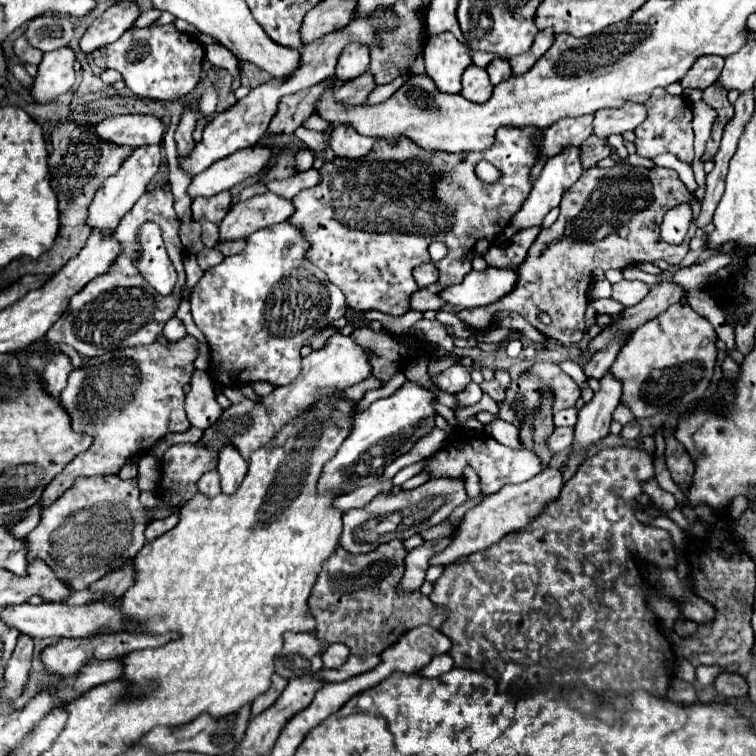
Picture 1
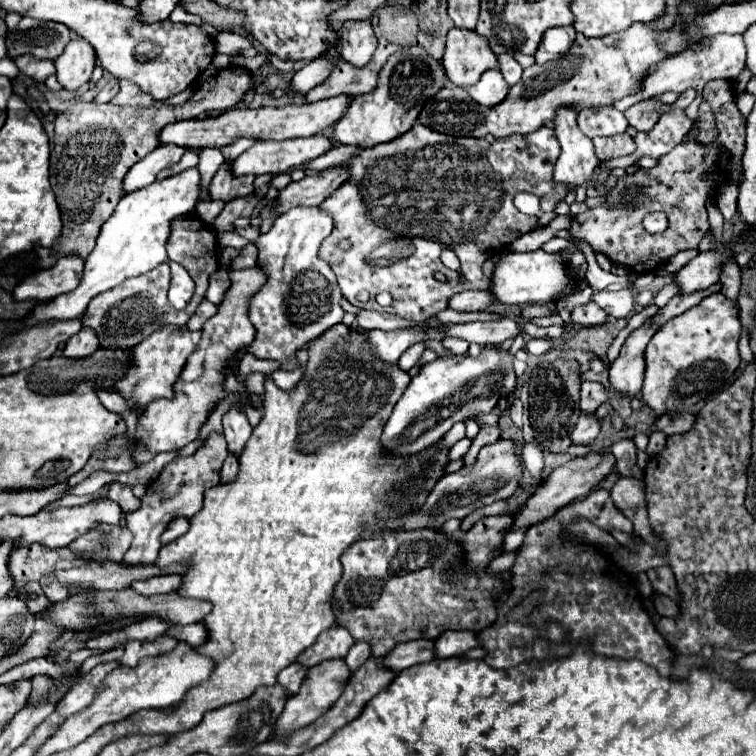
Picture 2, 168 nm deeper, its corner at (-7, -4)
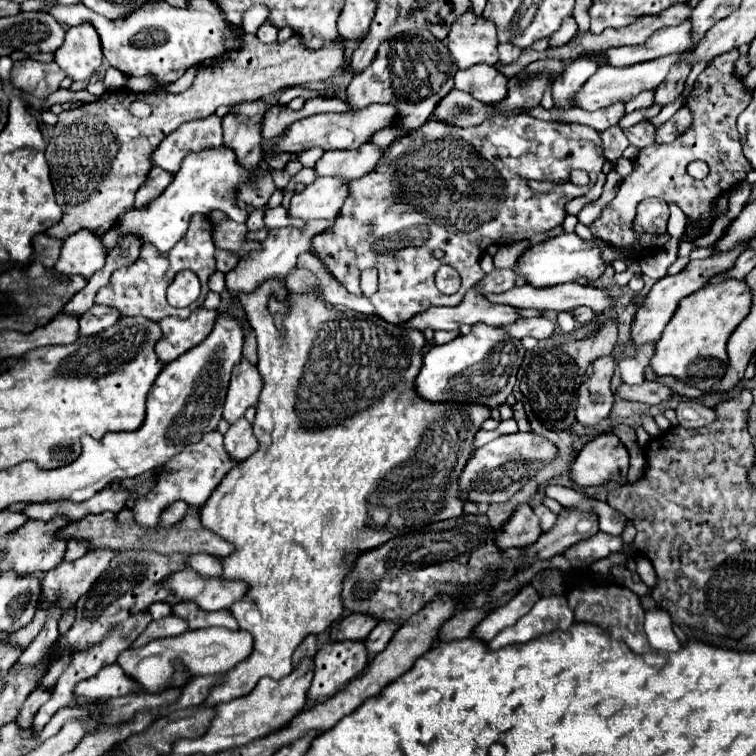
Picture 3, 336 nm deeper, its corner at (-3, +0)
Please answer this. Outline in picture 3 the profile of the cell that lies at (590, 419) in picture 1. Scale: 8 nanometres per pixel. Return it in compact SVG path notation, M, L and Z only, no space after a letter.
M736 245L736 249L732 249L732 253L716 253L716 255L708 257L708 259L702 259L702 261L690 261L688 267L686 267L684 271L680 271L678 275L670 275L670 277L660 279L660 281L652 287L652 291L646 295L644 305L638 309L636 319L634 319L634 323L632 323L630 335L632 335L634 345L642 345L642 343L646 343L646 341L658 341L660 335L662 335L662 331L664 331L664 327L666 327L668 321L672 319L672 315L674 315L674 311L676 311L680 299L684 299L684 297L692 295L694 291L702 289L704 285L708 285L708 281L710 281L712 277L730 271L730 269L734 267L738 255L740 255L742 251L746 251L746 249L748 249L748 245Z

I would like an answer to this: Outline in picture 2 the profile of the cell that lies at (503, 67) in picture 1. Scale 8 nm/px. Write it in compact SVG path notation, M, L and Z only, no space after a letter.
M500 55L498 63L500 63L500 71L502 71L506 83L508 85L516 85L516 81L520 81L522 67L514 61L514 57L512 55Z

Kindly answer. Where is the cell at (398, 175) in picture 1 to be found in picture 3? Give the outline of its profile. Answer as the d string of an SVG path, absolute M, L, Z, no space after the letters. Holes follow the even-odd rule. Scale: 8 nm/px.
M500 115L498 119L486 121L484 127L486 127L486 125L492 125L492 129L496 129L496 143L490 143L486 135L474 135L474 137L470 137L470 139L464 139L464 131L480 133L482 127L468 127L468 129L464 129L464 127L444 125L444 123L434 121L434 119L430 119L430 121L428 121L426 125L422 125L418 131L414 131L414 135L394 141L394 143L386 149L384 157L380 159L380 163L376 165L374 171L370 171L368 175L364 175L364 177L352 181L352 185L350 185L350 195L348 195L348 199L346 199L346 203L344 203L344 207L342 207L342 211L340 211L340 215L338 215L338 219L336 219L336 225L334 225L330 231L326 231L326 233L322 233L322 235L318 235L318 237L314 239L316 255L328 265L328 269L334 273L334 277L336 277L350 293L354 293L354 295L362 295L362 291L360 291L360 271L366 269L366 267L376 267L376 269L378 269L378 273L380 273L380 283L378 283L378 291L372 295L372 305L376 307L378 315L384 317L384 321L388 321L388 323L404 323L404 321L410 321L416 313L424 313L424 309L428 309L428 307L440 307L440 305L454 307L454 305L458 305L458 303L462 301L464 293L466 293L470 287L474 287L474 285L484 277L484 271L480 269L478 263L480 263L480 257L486 253L486 249L488 249L490 245L512 245L512 243L516 243L516 241L534 237L536 233L546 233L548 229L560 225L560 223L564 221L564 217L566 217L566 209L564 209L566 201L586 195L586 193L594 187L596 177L598 177L598 173L602 171L604 155L602 155L602 139L600 139L600 133L598 133L596 129L588 129L586 125L540 121L540 119L534 119L534 117L530 117L530 115L510 115L510 117ZM464 155L486 155L486 157L482 157L482 159L486 159L486 161L490 163L490 167L464 169ZM574 167L576 167L576 169L584 169L584 171L590 173L590 183L588 183L588 185L578 187L578 185L572 185L572 183L570 183L570 171L572 171ZM530 179L536 179L536 181L552 181L552 183L556 183L556 187L554 187L552 191L548 191L548 193L532 191L532 189L528 187L528 181L530 181ZM432 249L444 249L444 257L442 257L442 259L434 259L434 257L430 255ZM440 265L450 265L450 267L458 269L458 273L462 275L462 287L460 287L458 293L454 293L454 295L442 295L442 293L438 291L438 287L434 285L434 273L438 271Z

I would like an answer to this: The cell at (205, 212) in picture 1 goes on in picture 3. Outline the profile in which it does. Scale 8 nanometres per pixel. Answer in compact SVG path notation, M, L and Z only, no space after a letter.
M244 101L234 105L222 119L224 145L232 147L240 165L252 169L260 165L262 155L262 123L268 105L264 101Z

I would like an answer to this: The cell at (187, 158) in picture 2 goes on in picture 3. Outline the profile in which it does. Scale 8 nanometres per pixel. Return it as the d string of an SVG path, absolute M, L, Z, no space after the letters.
M154 167L150 171L148 179L144 181L144 185L138 189L134 207L140 209L140 205L148 205L148 201L152 201L152 197L158 197L158 193L162 193L162 189L166 189L170 181L172 181L172 175L168 171L160 169L160 167Z

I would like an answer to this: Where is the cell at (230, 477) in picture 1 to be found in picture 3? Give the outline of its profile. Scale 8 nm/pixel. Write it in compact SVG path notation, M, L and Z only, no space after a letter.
M246 357L236 365L230 379L230 389L224 403L224 419L234 423L244 415L244 411L258 401L258 393L262 391L262 377L256 365L252 365Z

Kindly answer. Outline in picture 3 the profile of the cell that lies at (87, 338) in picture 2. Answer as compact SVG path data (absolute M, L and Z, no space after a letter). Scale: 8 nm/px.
M94 305L90 311L86 311L80 319L80 335L96 335L108 327L112 327L116 321L120 319L120 313L116 313L116 309L112 307L100 307Z

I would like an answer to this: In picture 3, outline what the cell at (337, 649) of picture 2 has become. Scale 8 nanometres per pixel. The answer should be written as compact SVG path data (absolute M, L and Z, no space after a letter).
M350 613L340 619L336 627L332 627L332 639L334 641L358 641L366 639L368 633L378 625L376 617L368 617L364 613Z

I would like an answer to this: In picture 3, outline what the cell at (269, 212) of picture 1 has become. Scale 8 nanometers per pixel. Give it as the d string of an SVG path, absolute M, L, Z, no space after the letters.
M364 143L360 145L360 149L352 149L352 151L332 149L332 151L326 151L322 159L316 163L316 175L318 177L336 175L352 181L370 173L378 165L382 155L384 155L384 149L376 147L374 143Z

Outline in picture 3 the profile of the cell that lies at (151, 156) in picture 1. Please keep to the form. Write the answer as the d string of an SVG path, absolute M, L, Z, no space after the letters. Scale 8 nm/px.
M210 115L206 119L188 121L172 131L154 151L152 161L168 169L168 173L176 173L180 169L182 159L206 147L220 147L222 145L222 119L218 115Z

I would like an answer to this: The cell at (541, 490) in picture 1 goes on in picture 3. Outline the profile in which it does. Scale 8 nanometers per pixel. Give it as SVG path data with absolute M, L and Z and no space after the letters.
M612 431L600 433L596 439L584 443L570 469L572 481L582 487L596 487L610 479L624 485L628 483L626 475L628 449Z

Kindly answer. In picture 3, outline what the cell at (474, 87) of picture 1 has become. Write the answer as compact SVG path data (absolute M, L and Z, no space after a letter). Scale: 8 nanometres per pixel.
M472 65L472 69L456 71L456 89L470 93L474 99L494 105L500 103L508 93L508 79L494 67Z

